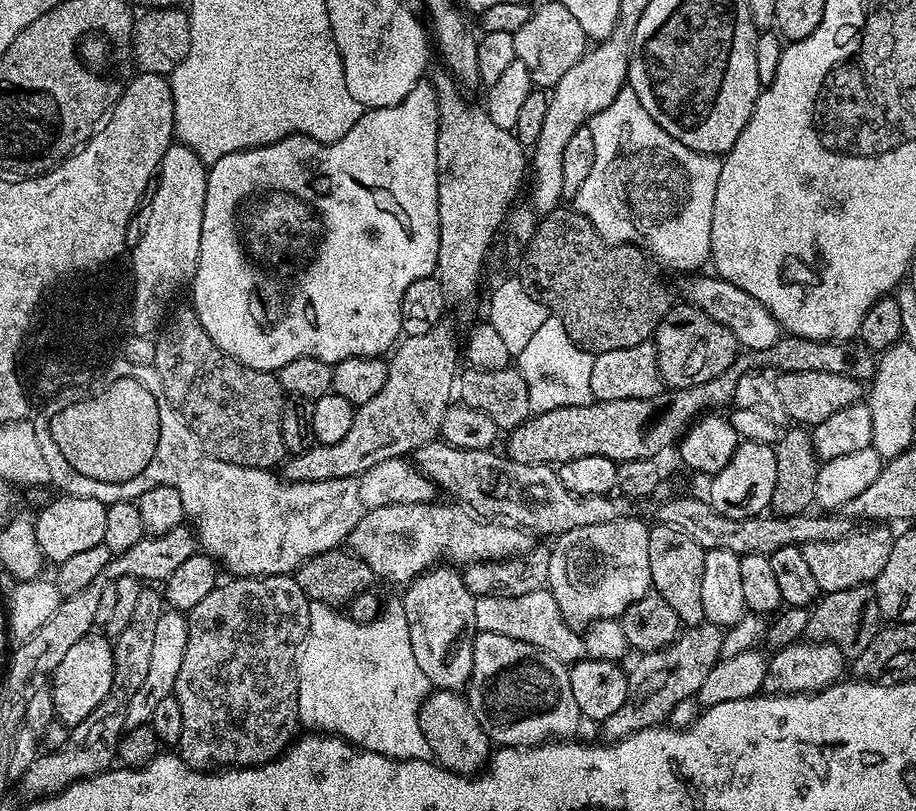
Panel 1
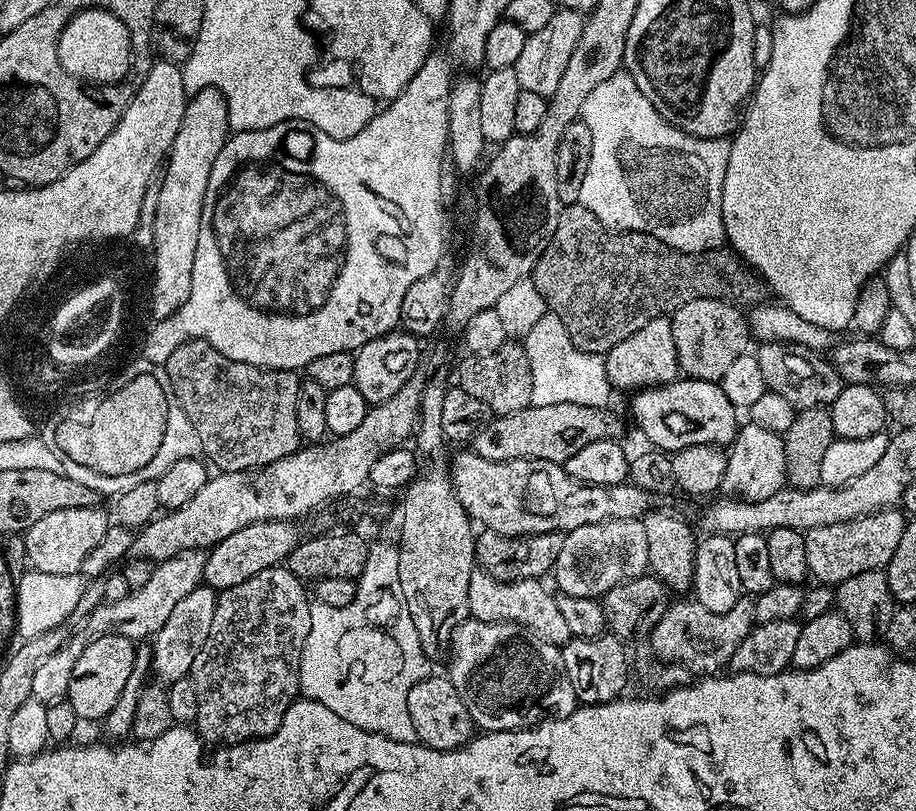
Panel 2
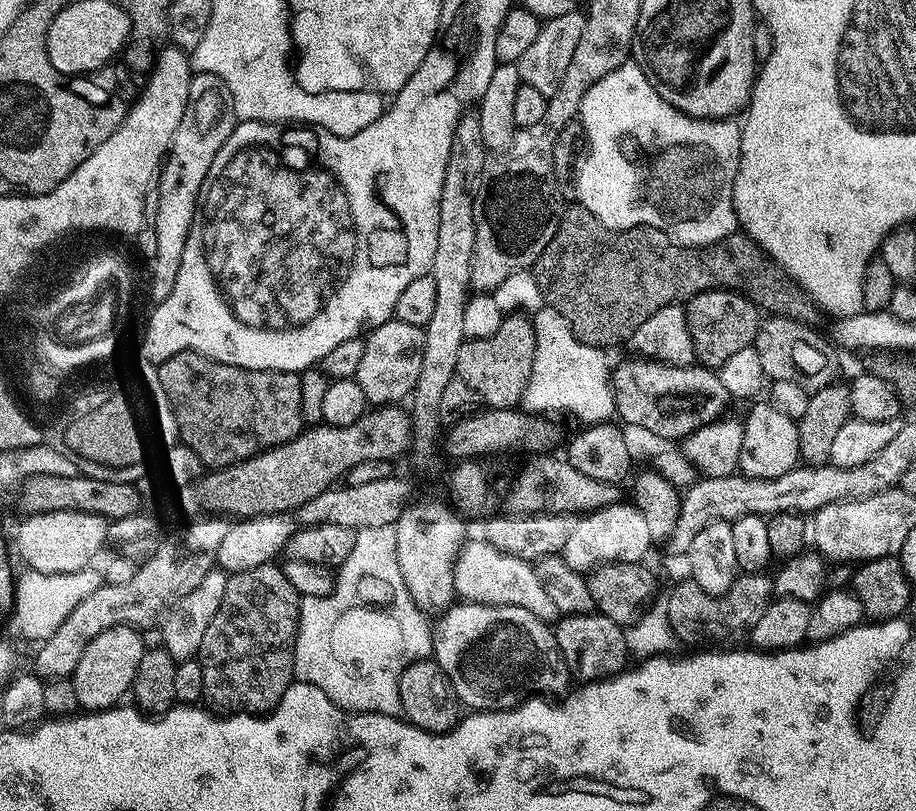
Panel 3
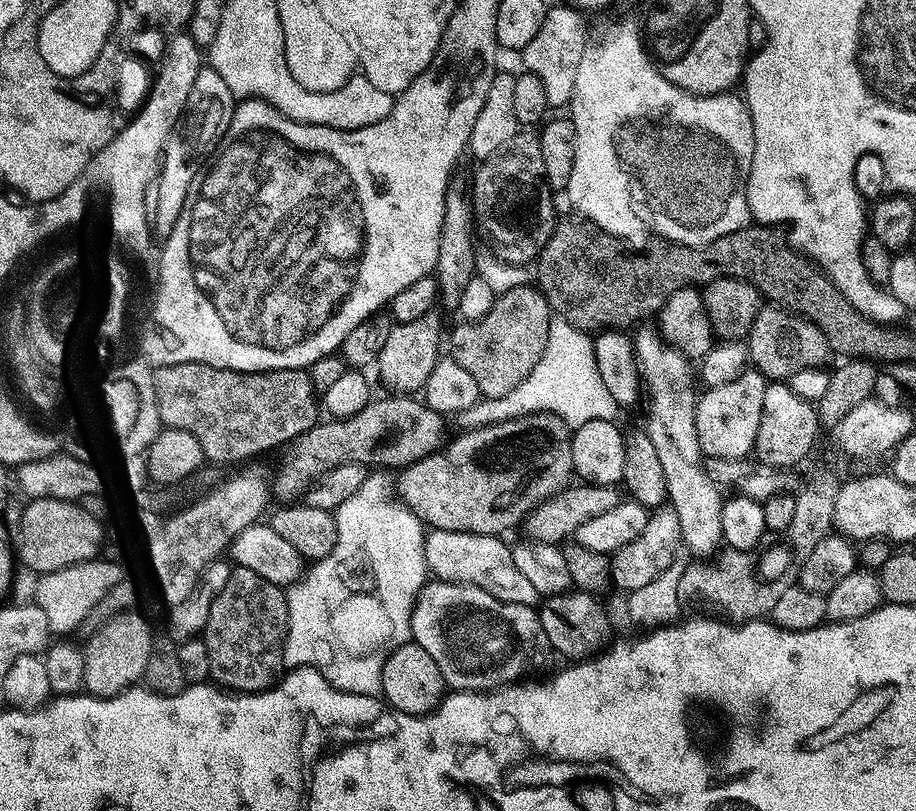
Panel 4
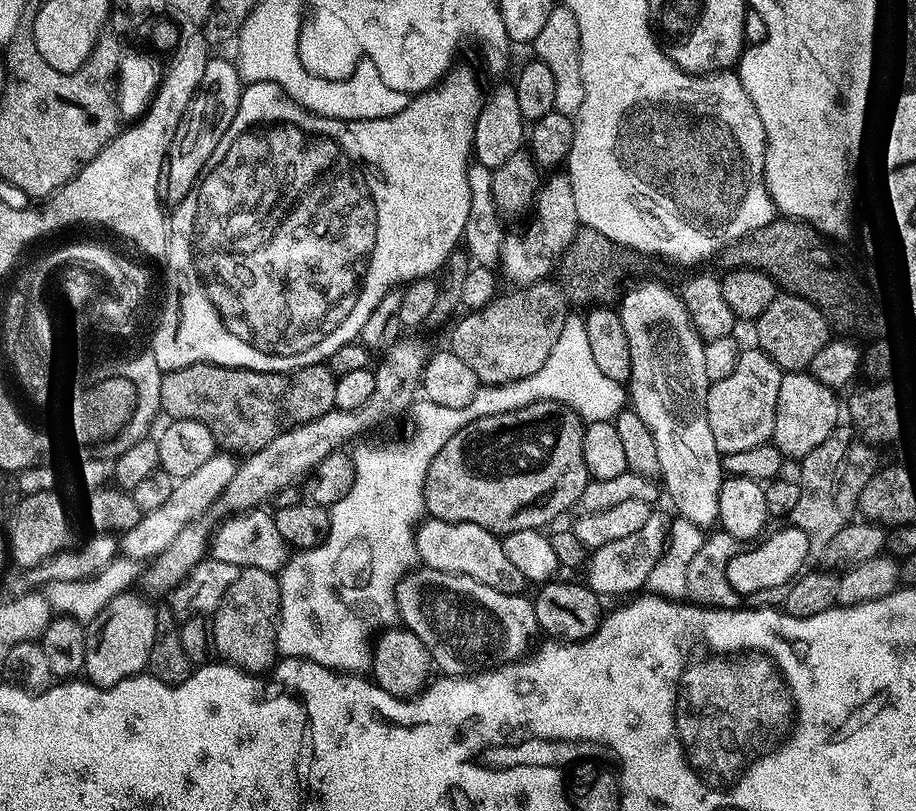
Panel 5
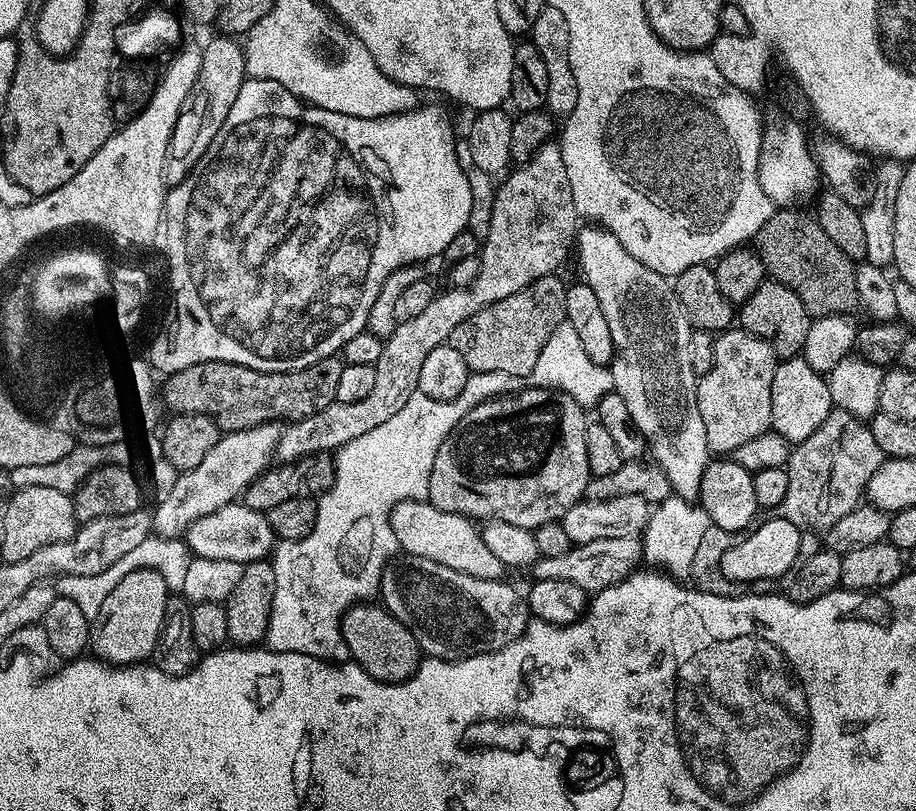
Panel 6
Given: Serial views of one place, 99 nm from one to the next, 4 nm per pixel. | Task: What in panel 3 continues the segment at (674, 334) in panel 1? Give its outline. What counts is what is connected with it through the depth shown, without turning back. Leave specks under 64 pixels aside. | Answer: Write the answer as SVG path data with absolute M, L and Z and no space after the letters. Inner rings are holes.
M726 288L699 292L693 300L687 301L686 311L696 360L705 368L719 370L726 358L731 358L733 354L738 354L738 350L746 350L756 343L762 312L741 292L729 292Z

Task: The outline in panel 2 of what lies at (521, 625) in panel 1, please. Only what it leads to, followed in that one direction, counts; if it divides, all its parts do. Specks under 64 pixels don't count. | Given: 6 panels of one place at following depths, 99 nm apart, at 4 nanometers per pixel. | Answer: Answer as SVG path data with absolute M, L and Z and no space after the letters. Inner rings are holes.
M483 570L473 571L470 578L470 598L468 614L471 619L482 622L505 620L526 626L538 638L557 646L563 646L573 639L566 617L558 610L558 602L553 593L543 588L539 579L535 580L496 580Z

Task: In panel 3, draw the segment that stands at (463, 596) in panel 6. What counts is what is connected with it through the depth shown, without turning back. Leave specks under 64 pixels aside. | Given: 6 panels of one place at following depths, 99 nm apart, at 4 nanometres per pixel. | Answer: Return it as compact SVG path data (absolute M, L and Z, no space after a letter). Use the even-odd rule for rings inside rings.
M456 602L441 611L438 618L440 621L437 624L435 621L432 628L432 656L452 683L457 701L465 709L501 712L515 708L529 698L556 698L569 691L570 673L562 658L555 631L545 621L530 614L530 610L522 610L522 606Z

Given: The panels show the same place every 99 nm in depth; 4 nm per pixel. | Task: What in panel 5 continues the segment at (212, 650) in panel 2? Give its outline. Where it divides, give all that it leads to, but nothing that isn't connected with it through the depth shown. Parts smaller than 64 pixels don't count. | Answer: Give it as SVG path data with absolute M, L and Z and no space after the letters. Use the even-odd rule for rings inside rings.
M258 567L241 568L238 578L227 587L222 601L210 616L215 655L243 672L271 672L278 663L276 627L280 625L280 602L280 581L275 573Z

